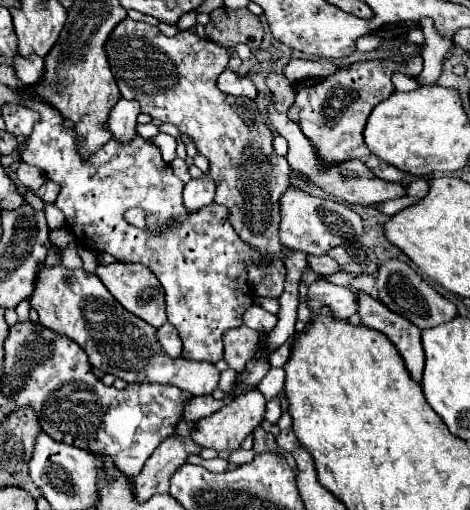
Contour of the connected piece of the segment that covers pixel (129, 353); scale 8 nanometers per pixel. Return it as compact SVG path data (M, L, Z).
M64 265L38 267L32 307L38 311L40 323L48 329L76 341L90 357L94 369L112 373L126 383L166 383L176 385L190 395L212 395L218 387L220 373L212 363L170 357L156 339L156 329L136 315L128 313L104 287L104 283L84 269L68 269Z

